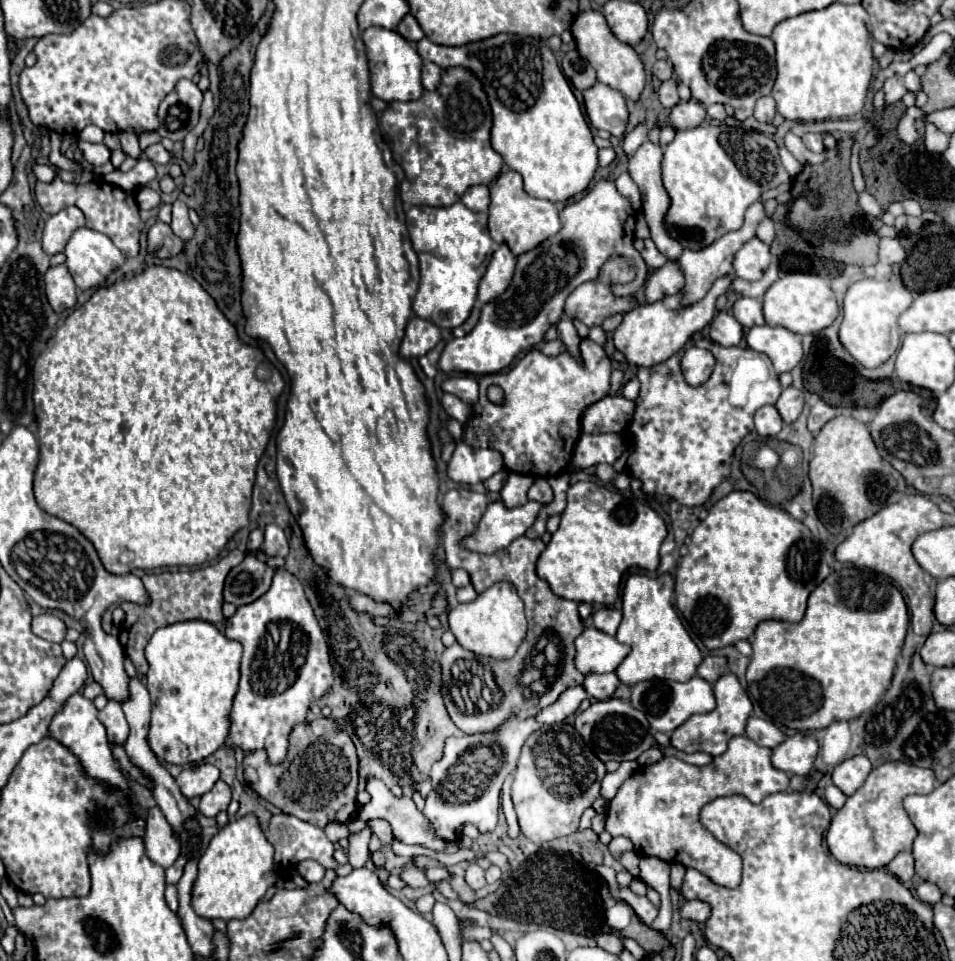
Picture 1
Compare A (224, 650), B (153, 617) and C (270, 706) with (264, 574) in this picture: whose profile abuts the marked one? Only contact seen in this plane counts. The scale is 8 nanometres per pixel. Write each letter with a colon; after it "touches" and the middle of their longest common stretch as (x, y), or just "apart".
A: apart
B: touches (227, 575)
C: touches (263, 593)

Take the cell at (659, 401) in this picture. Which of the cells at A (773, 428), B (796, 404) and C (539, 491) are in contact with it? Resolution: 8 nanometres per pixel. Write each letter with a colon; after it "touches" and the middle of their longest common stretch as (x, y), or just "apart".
A: touches (755, 413)
B: touches (779, 396)
C: apart

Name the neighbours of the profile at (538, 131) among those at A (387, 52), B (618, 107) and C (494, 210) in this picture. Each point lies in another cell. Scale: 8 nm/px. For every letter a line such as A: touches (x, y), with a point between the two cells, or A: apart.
A: touches (418, 53)
B: touches (587, 120)
C: touches (525, 190)

